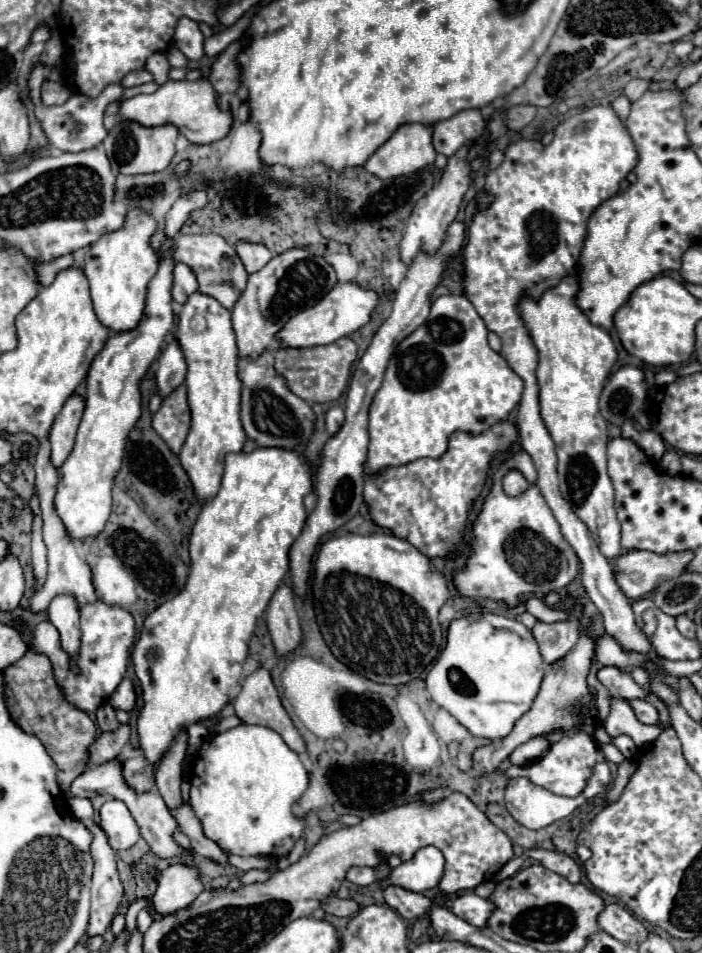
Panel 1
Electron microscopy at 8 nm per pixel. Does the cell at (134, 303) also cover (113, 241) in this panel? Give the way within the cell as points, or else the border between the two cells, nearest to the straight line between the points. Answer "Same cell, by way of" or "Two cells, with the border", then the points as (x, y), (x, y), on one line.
Same cell, by way of (118, 279)

